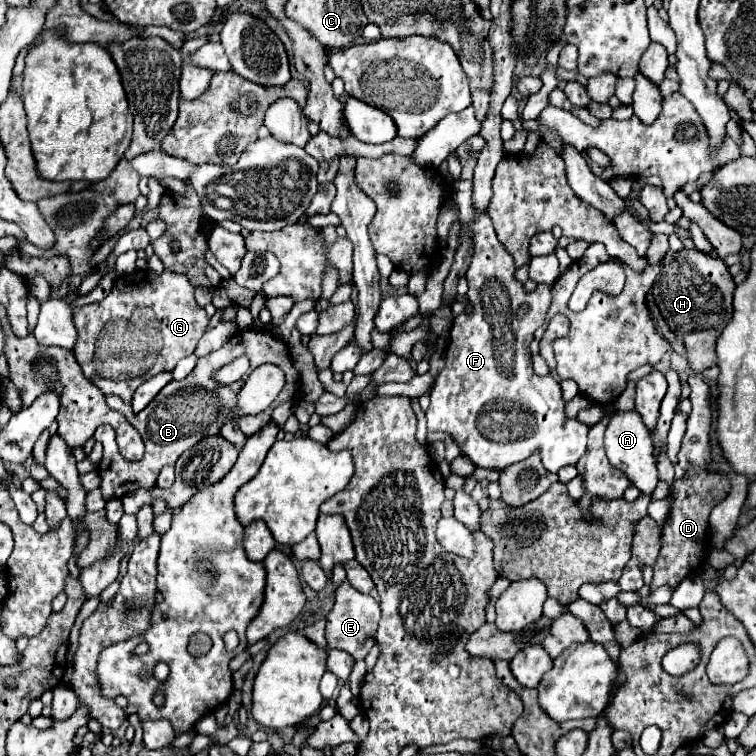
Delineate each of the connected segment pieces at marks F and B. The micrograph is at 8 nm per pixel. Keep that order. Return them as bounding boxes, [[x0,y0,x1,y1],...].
[[427,180,589,472],[95,330,297,500]]

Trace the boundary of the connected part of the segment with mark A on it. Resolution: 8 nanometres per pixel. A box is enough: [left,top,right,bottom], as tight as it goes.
[605,410,659,494]

